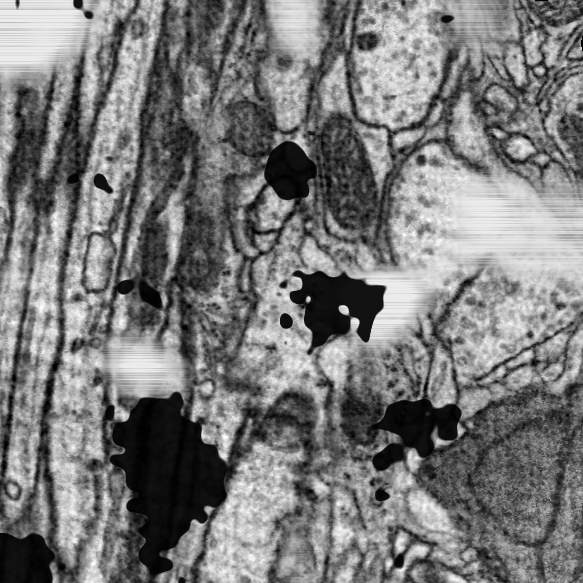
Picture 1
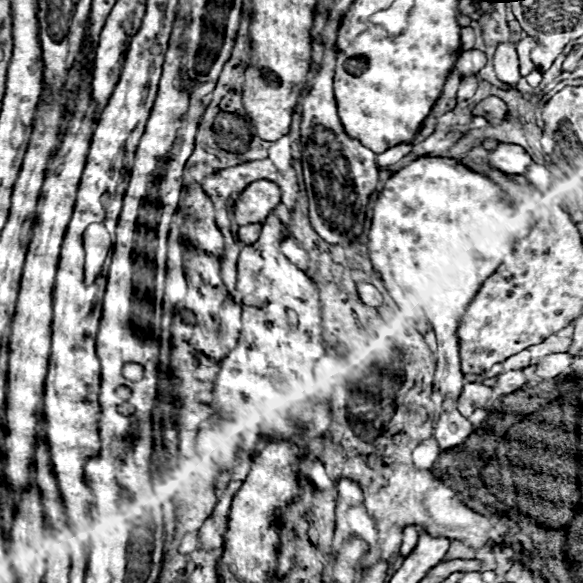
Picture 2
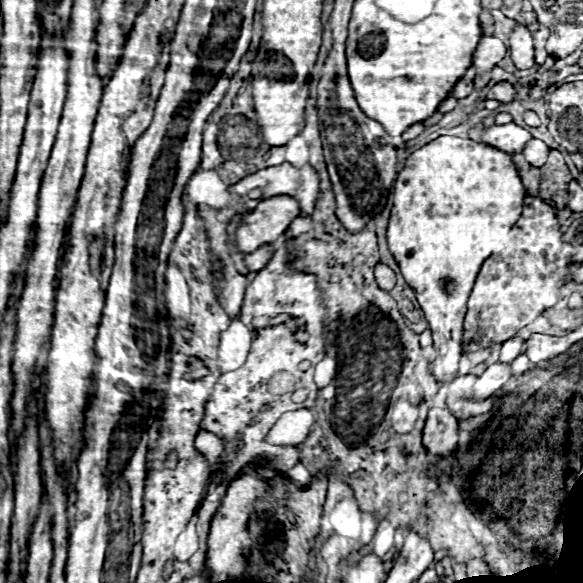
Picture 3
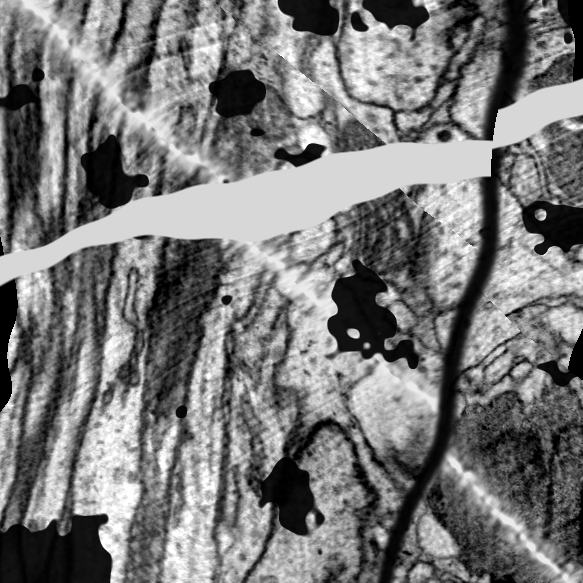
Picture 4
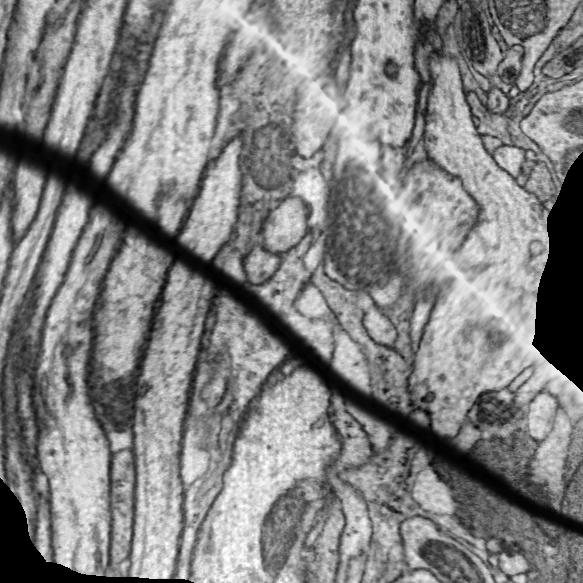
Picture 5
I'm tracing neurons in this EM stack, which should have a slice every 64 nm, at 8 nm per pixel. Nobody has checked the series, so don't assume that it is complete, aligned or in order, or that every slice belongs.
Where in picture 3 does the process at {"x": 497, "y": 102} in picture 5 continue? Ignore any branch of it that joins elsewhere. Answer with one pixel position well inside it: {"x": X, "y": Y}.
{"x": 522, "y": 45}

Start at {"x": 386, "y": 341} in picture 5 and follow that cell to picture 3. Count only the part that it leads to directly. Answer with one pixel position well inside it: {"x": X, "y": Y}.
{"x": 386, "y": 277}

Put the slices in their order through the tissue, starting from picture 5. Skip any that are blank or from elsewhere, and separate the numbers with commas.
5, 4, 1, 2, 3

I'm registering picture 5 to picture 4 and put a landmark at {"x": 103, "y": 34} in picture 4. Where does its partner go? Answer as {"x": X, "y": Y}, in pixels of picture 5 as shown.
{"x": 70, "y": 123}

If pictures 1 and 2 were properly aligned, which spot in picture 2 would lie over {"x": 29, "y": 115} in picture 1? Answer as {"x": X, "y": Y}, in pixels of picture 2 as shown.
{"x": 36, "y": 125}

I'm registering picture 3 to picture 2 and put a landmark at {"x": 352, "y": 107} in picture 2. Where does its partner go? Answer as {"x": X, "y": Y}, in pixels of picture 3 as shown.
{"x": 367, "y": 90}

